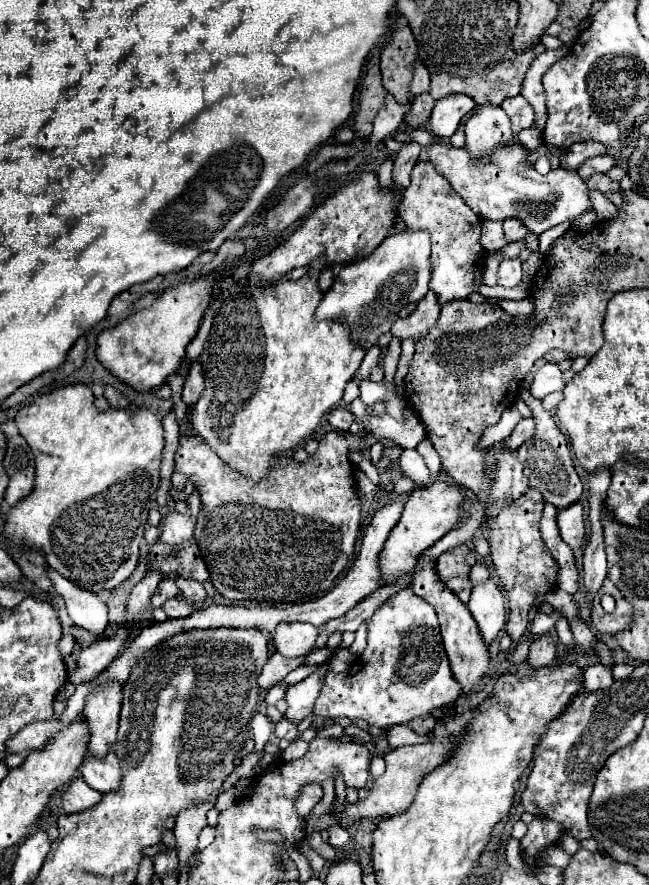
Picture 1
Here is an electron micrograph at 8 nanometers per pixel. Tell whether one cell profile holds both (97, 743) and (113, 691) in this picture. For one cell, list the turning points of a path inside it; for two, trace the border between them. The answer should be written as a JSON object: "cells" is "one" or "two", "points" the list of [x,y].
{"cells":"one","points":[[105,717]]}

